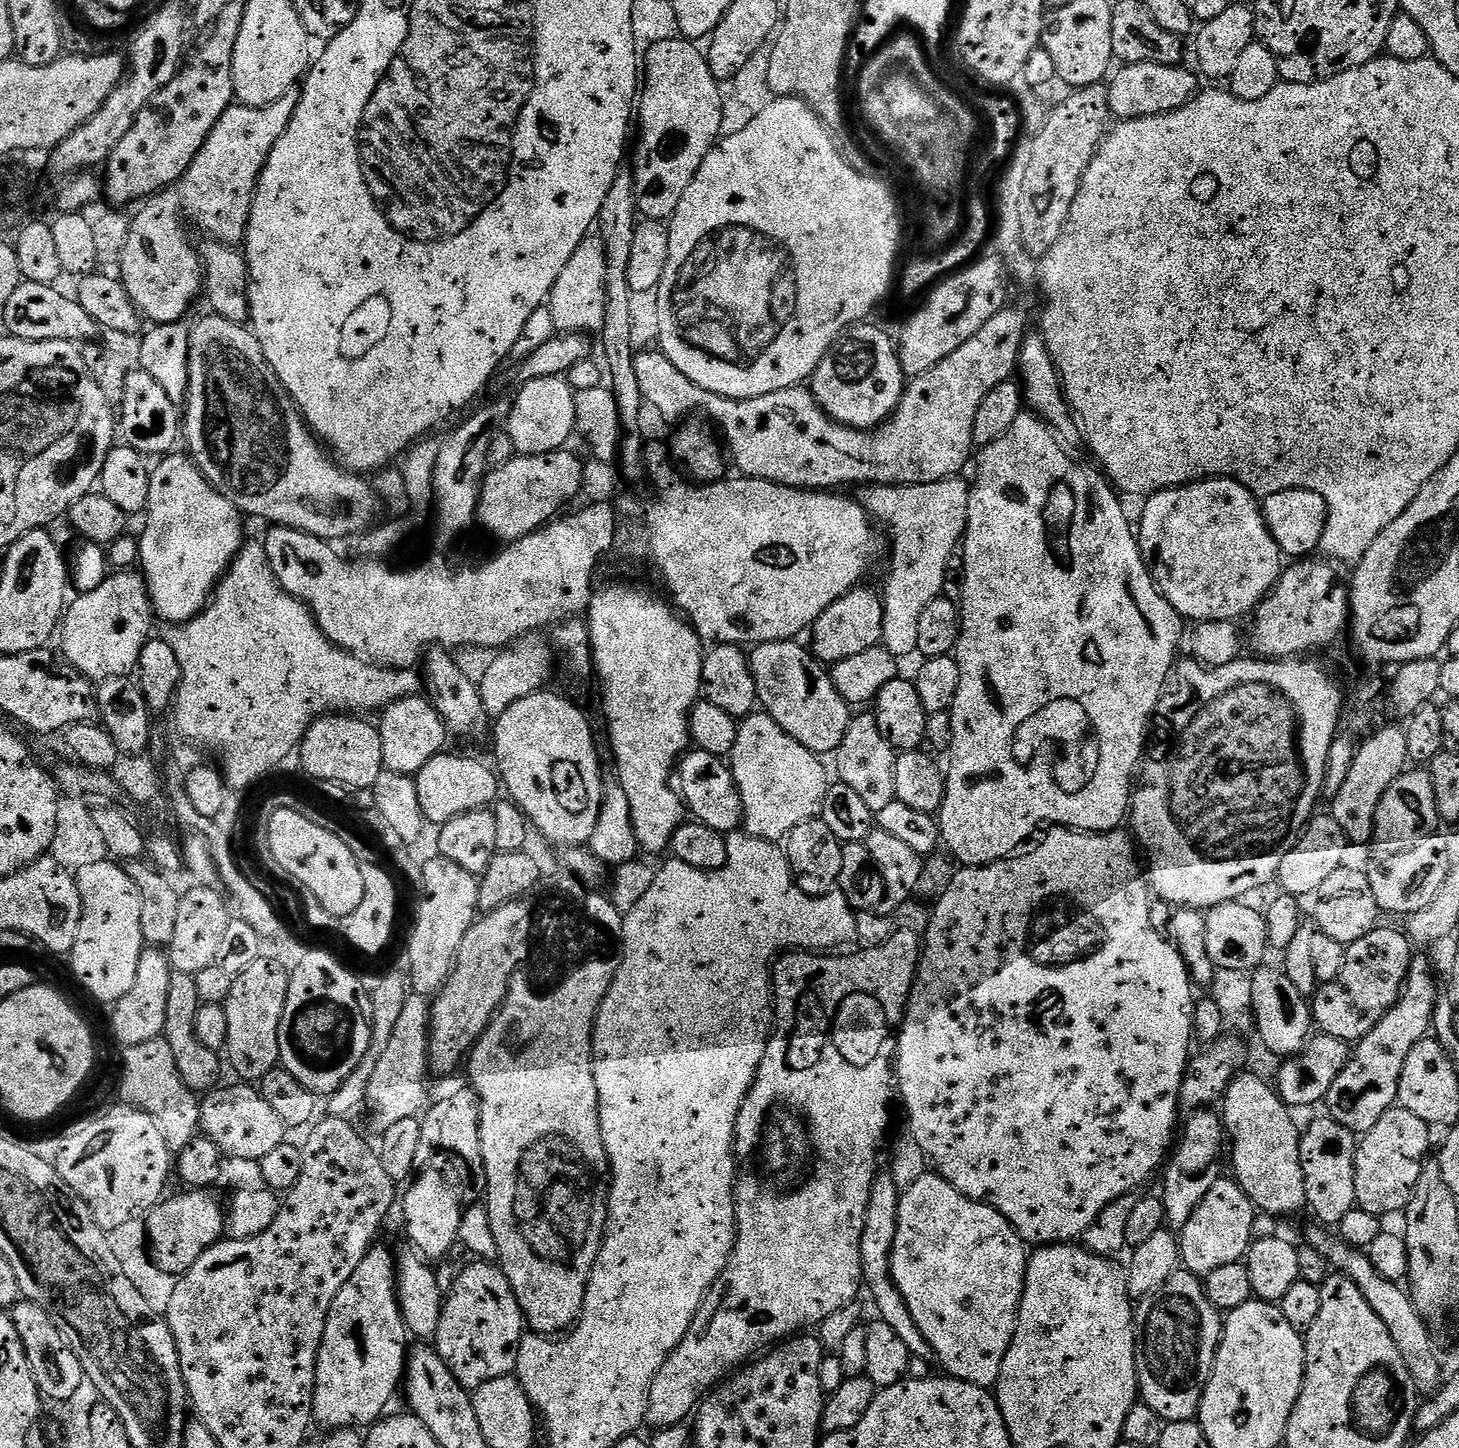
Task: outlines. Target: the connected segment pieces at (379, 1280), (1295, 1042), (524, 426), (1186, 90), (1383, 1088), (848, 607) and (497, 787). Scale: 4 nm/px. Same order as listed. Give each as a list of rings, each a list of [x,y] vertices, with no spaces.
[[[382,1244],[373,1245],[358,1269],[350,1276],[330,1306],[315,1366],[315,1396],[312,1399],[313,1421],[324,1430],[366,1428],[387,1411],[386,1406],[399,1391],[406,1371],[407,1324],[401,1314],[395,1280],[396,1258]]]
[[[1261,966],[1251,973],[1253,1000],[1250,1012],[1252,1016],[1256,1015],[1255,1035],[1279,1058],[1299,1056],[1314,1032],[1309,997],[1303,996],[1279,967],[1268,967]]]
[[[563,376],[534,378],[519,385],[520,393],[512,400],[506,431],[514,438],[514,446],[521,456],[537,456],[559,452],[576,432],[577,393],[573,392]]]
[[[1124,64],[1115,69],[1114,75],[1107,81],[1108,110],[1117,121],[1133,120],[1134,118],[1150,118],[1158,114],[1173,112],[1185,108],[1198,91],[1198,76],[1191,67],[1175,64]]]
[[[1420,958],[1413,959],[1399,1002],[1370,1034],[1366,1034],[1366,1038],[1359,1040],[1348,1065],[1342,1074],[1338,1074],[1334,1086],[1330,1086],[1326,1107],[1331,1119],[1351,1132],[1363,1134],[1369,1132],[1374,1122],[1378,1122],[1378,1118],[1382,1118],[1382,1114],[1397,1103],[1402,1066],[1406,1066],[1406,1058],[1410,1058],[1412,1047],[1429,1035],[1436,999],[1441,994],[1441,989],[1436,989],[1431,966]]]
[[[853,591],[841,600],[837,600],[812,625],[810,632],[816,637],[813,638],[812,644],[810,643],[810,651],[821,664],[825,666],[837,664],[881,643],[884,602],[879,591],[864,591]]]
[[[448,755],[430,758],[430,762],[426,762],[426,766],[422,766],[422,770],[414,776],[422,814],[425,821],[433,826],[450,822],[450,818],[458,818],[458,814],[495,805],[502,792],[501,781],[491,767],[488,769],[482,761],[475,760],[472,756]]]

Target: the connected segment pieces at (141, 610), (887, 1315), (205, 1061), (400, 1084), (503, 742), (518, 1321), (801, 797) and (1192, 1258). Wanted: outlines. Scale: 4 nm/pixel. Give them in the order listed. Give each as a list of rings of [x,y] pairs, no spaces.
[[[136,570],[117,571],[92,593],[77,595],[67,605],[58,636],[64,647],[63,659],[93,682],[127,677],[137,671],[143,646],[153,635],[152,620],[154,613],[145,577]]]
[[[884,1170],[879,1173],[870,1190],[870,1206],[866,1206],[866,1222],[862,1230],[862,1242],[860,1243],[860,1261],[862,1262],[862,1281],[866,1292],[872,1295],[872,1300],[876,1303],[879,1319],[886,1322],[886,1326],[891,1326],[897,1332],[898,1338],[906,1342],[906,1350],[910,1355],[922,1358],[927,1364],[937,1363],[936,1351],[926,1342],[922,1330],[914,1322],[910,1315],[910,1306],[902,1298],[898,1290],[896,1280],[892,1277],[892,1265],[894,1263],[894,1253],[896,1251],[896,1235],[898,1234],[898,1206],[900,1205],[900,1189],[894,1182],[891,1171]]]
[[[185,972],[175,973],[170,982],[170,995],[166,997],[166,1026],[162,1039],[168,1043],[171,1052],[174,1053],[174,1062],[178,1066],[178,1074],[182,1082],[186,1082],[186,1086],[197,1094],[207,1094],[221,1083],[222,1056],[221,1053],[202,1046],[202,1042],[198,1042],[194,1034],[194,1018],[198,1018],[200,1005],[196,977],[188,976]]]
[[[409,994],[405,1000],[393,1036],[371,1075],[366,1108],[372,1111],[373,1133],[390,1130],[407,1116],[419,1117],[424,1104],[424,1083],[430,1077],[428,1034],[432,1027],[432,1006],[429,997]]]
[[[548,691],[531,692],[526,698],[518,698],[506,714],[495,717],[495,767],[507,795],[527,814],[535,831],[556,846],[584,846],[591,841],[594,826],[598,826],[604,801],[606,779],[600,769],[600,752],[596,749],[596,736],[587,714],[566,697]]]
[[[492,1262],[472,1263],[469,1268],[461,1270],[460,1277],[453,1282],[449,1292],[447,1289],[444,1309],[434,1337],[436,1351],[448,1363],[454,1378],[458,1378],[461,1386],[469,1390],[475,1390],[486,1382],[494,1382],[494,1378],[513,1375],[520,1342],[526,1336],[524,1311],[518,1306],[518,1298],[514,1298],[514,1290],[503,1271]]]
[[[755,712],[751,714],[751,716],[745,717],[740,724],[738,738],[735,739],[734,750],[732,751],[730,757],[730,767],[732,770],[732,777],[735,779],[736,785],[739,788],[740,797],[743,800],[743,808],[744,808],[744,828],[745,831],[751,833],[754,837],[762,837],[764,840],[770,840],[773,842],[783,841],[789,833],[791,833],[796,826],[800,826],[802,823],[806,823],[806,821],[819,819],[823,813],[825,808],[825,800],[826,796],[831,788],[832,778],[829,772],[825,768],[825,766],[819,761],[819,755],[812,751],[806,750],[801,743],[799,743],[796,739],[790,738],[788,734],[786,734],[780,726],[776,722],[774,722],[772,716],[769,716],[766,712]]]
[[[1221,1178],[1217,1184],[1210,1186],[1210,1194],[1206,1194],[1206,1198],[1202,1198],[1202,1206],[1198,1206],[1198,1210],[1194,1210],[1194,1218],[1190,1218],[1190,1222],[1179,1233],[1180,1259],[1183,1267],[1203,1278],[1209,1272],[1218,1270],[1218,1266],[1241,1263],[1247,1257],[1248,1250],[1252,1246],[1254,1239],[1252,1227],[1256,1224],[1256,1216],[1258,1216],[1257,1209],[1253,1207],[1251,1199],[1240,1188],[1236,1180]]]

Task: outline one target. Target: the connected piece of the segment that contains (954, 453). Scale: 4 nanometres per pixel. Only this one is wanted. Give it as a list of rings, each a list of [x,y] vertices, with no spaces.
[[[1006,306],[970,342],[962,342],[950,358],[942,358],[926,374],[915,377],[905,387],[904,396],[899,407],[890,419],[878,428],[848,428],[824,412],[816,401],[811,387],[797,386],[786,390],[774,390],[774,394],[762,394],[749,400],[731,400],[702,390],[670,358],[659,350],[640,351],[633,355],[634,372],[637,375],[639,392],[645,403],[654,408],[664,420],[679,422],[693,414],[703,414],[722,433],[730,449],[730,460],[741,468],[745,477],[781,484],[787,488],[807,488],[809,490],[840,490],[843,484],[853,486],[922,484],[938,482],[940,479],[959,477],[967,466],[968,459],[973,459],[974,422],[978,418],[978,406],[986,399],[986,394],[994,386],[1013,379],[1017,375],[1020,351],[1024,338],[1029,335],[1028,312],[1024,308]]]

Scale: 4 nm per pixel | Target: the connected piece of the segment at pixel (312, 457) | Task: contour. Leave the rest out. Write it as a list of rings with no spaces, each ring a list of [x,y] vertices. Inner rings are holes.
[[[205,315],[205,320],[191,325],[189,334],[189,388],[187,401],[182,408],[182,440],[188,443],[186,452],[191,457],[192,463],[205,479],[213,485],[230,503],[240,510],[245,517],[257,516],[260,520],[269,520],[272,526],[279,526],[284,530],[305,532],[315,536],[317,540],[332,542],[340,536],[340,532],[354,532],[360,534],[373,527],[376,519],[376,502],[378,495],[371,483],[363,475],[345,470],[329,453],[323,444],[312,434],[304,420],[303,414],[296,409],[296,404],[290,398],[290,394],[282,386],[282,382],[274,374],[270,362],[266,362],[262,346],[258,338],[245,325],[226,322],[226,318]]]

